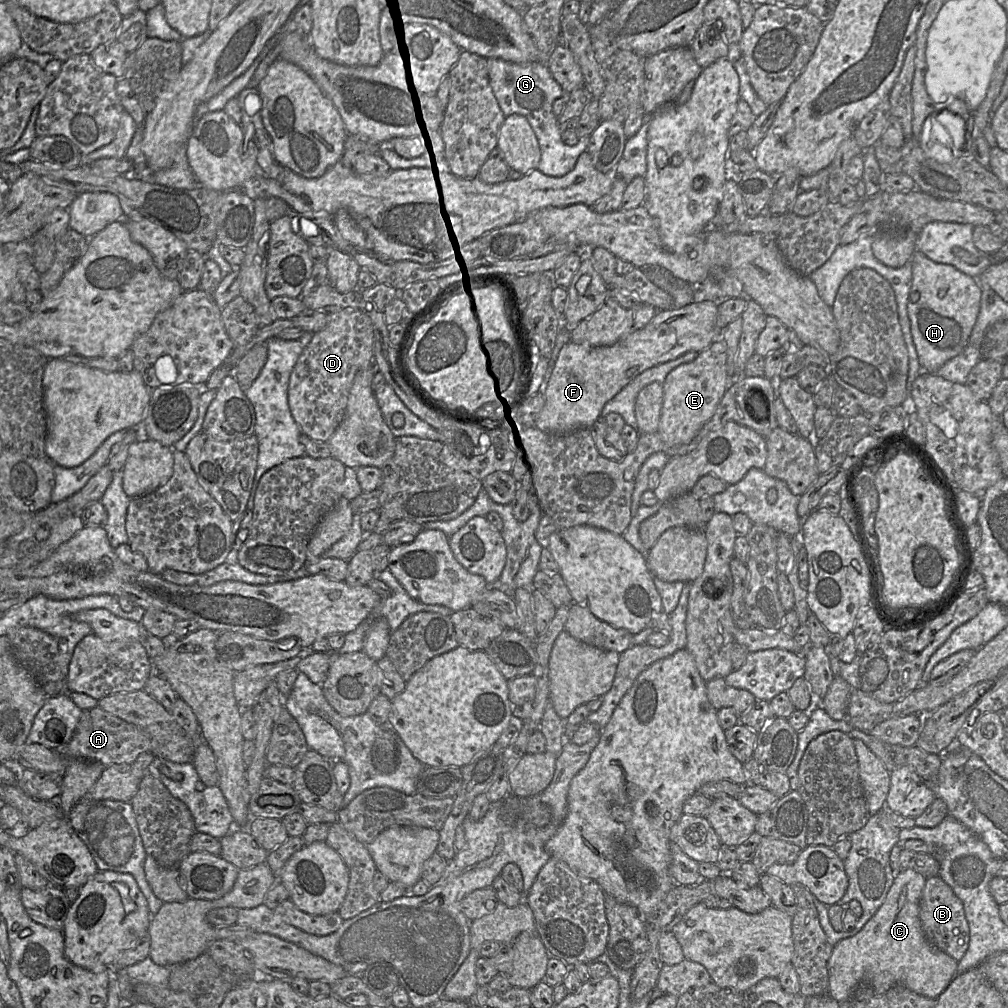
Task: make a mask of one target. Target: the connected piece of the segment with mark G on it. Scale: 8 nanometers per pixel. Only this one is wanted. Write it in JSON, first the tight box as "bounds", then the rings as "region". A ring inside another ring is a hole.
{"bounds":[489,58,590,176],"region":[[[489,58],[489,71],[492,88],[506,116],[524,114],[535,123],[541,147],[541,160],[537,169],[549,176],[563,176],[572,171],[580,154],[587,150],[590,136],[581,137],[579,142],[572,146],[563,142],[562,132],[566,129],[566,123],[559,122],[559,117],[553,112],[553,104],[567,92],[554,79],[548,66],[541,62],[518,64]]]}

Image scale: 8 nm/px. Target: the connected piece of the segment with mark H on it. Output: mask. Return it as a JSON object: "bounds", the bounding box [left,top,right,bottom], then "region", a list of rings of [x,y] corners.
{"bounds":[907,249,982,373],"region":[[[917,249],[911,260],[912,285],[907,304],[911,334],[922,370],[936,373],[968,344],[980,311],[982,290],[974,277],[950,264],[934,262]]]}

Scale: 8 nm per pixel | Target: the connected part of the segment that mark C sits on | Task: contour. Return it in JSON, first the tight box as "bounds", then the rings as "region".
{"bounds":[827,869,958,1003],"region":[[[903,869],[894,877],[882,905],[863,928],[833,946],[827,962],[829,996],[841,1003],[860,986],[870,986],[878,994],[884,994],[893,986],[903,986],[924,997],[936,999],[947,988],[957,974],[958,962],[932,945],[922,931],[919,903],[925,882],[926,878],[922,874],[912,869]]]}

